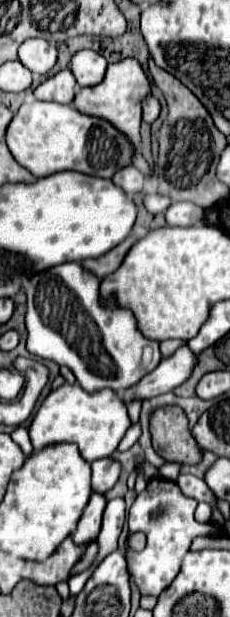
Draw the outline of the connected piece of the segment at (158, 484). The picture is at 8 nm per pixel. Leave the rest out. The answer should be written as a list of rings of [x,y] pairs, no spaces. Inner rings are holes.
[[[152,477],[142,493],[138,493],[134,505],[130,507],[130,517],[128,517],[128,527],[130,533],[142,531],[146,535],[146,547],[140,553],[128,553],[128,567],[130,575],[140,587],[142,595],[160,595],[162,589],[166,589],[172,579],[178,575],[180,565],[184,555],[188,553],[188,547],[194,537],[198,535],[212,535],[214,527],[210,523],[196,523],[194,519],[194,509],[198,501],[184,497],[182,491],[174,481],[162,479],[162,477]],[[156,507],[164,507],[164,513],[158,521],[150,519],[150,513]]]

